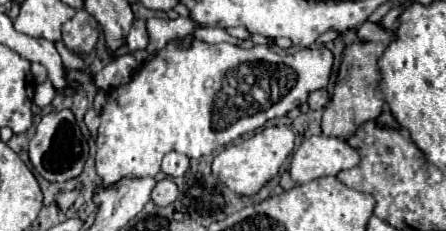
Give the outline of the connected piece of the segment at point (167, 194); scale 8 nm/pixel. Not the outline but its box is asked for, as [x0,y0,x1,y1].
[152,177,178,207]

